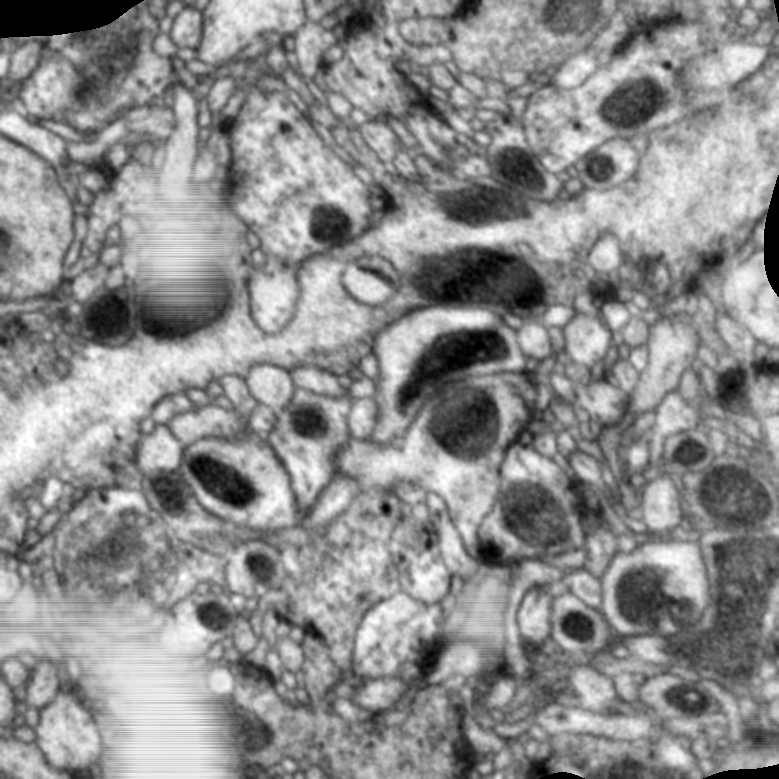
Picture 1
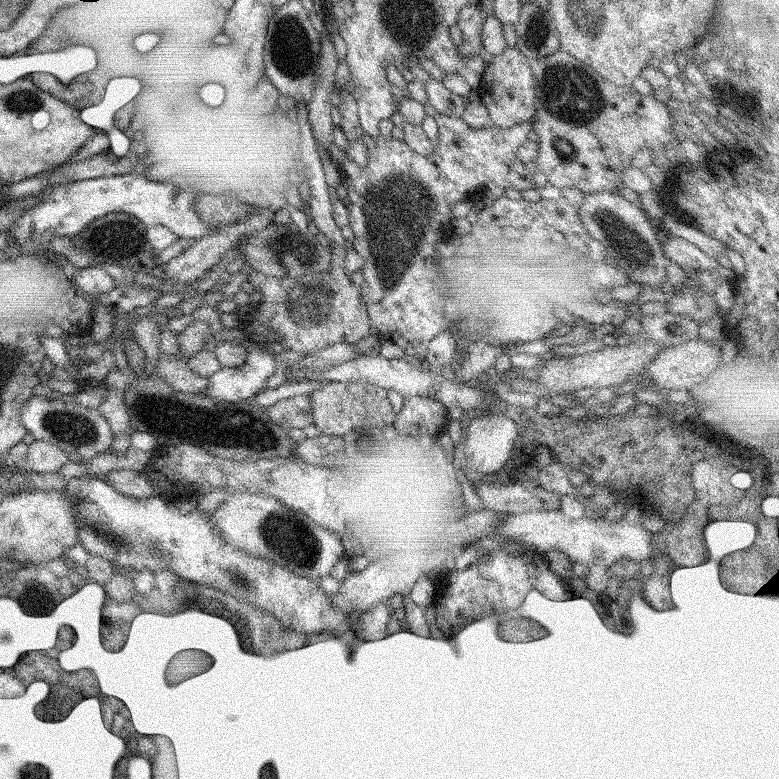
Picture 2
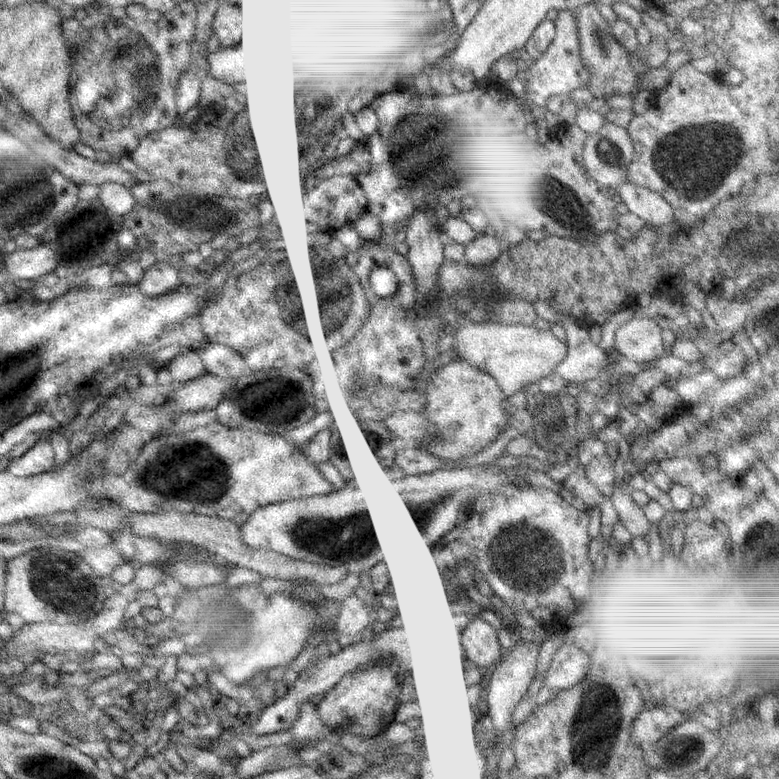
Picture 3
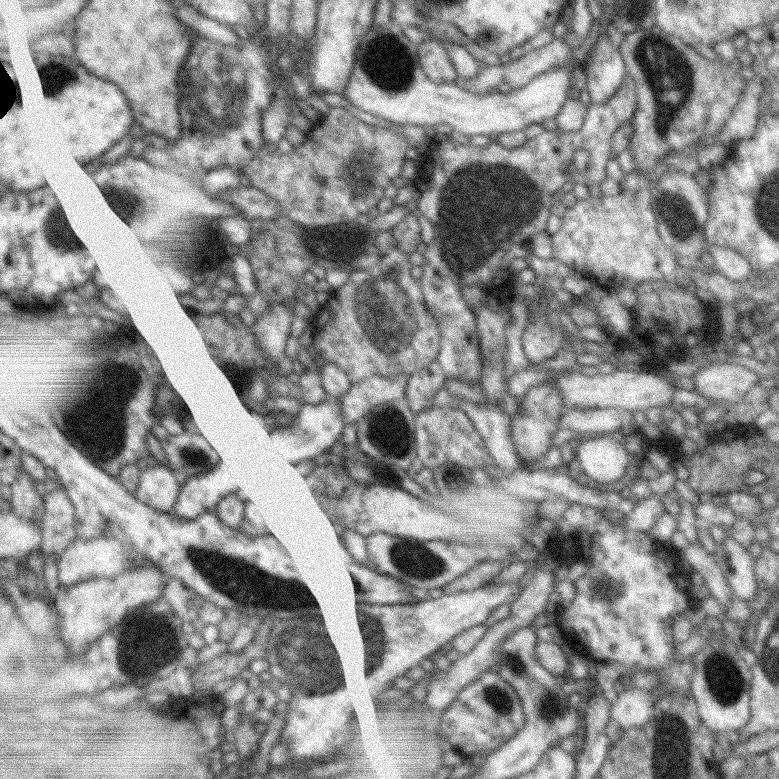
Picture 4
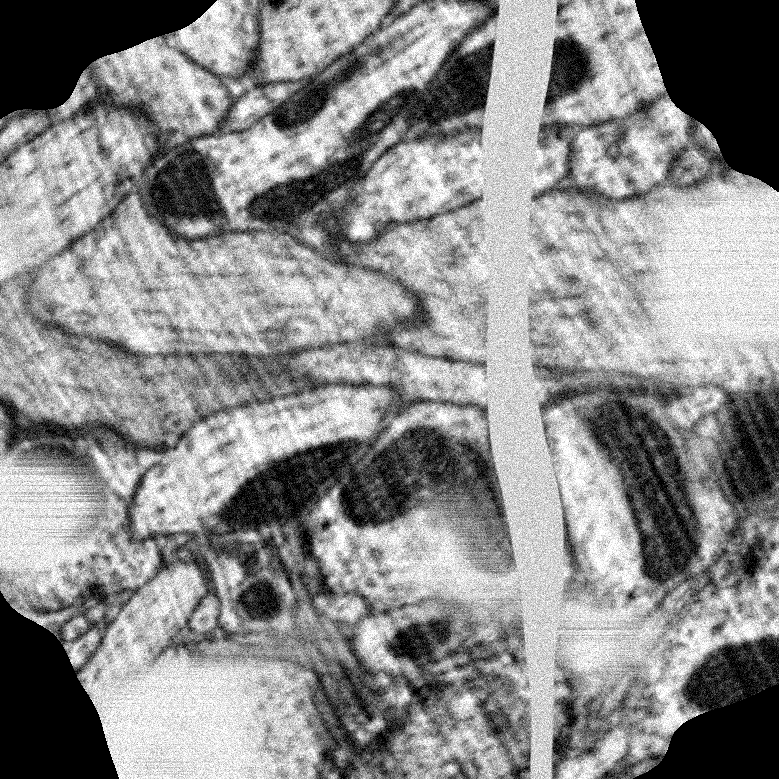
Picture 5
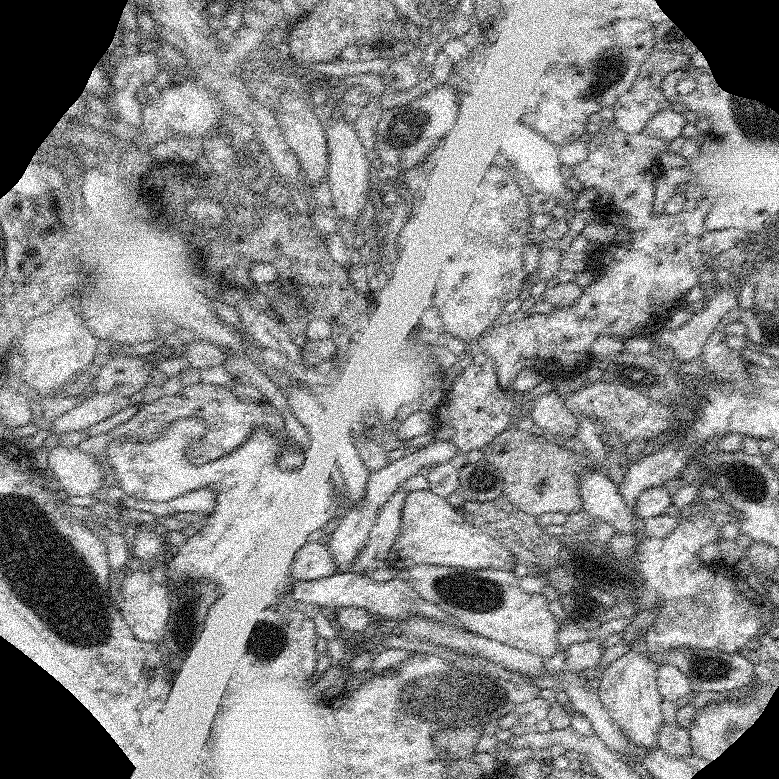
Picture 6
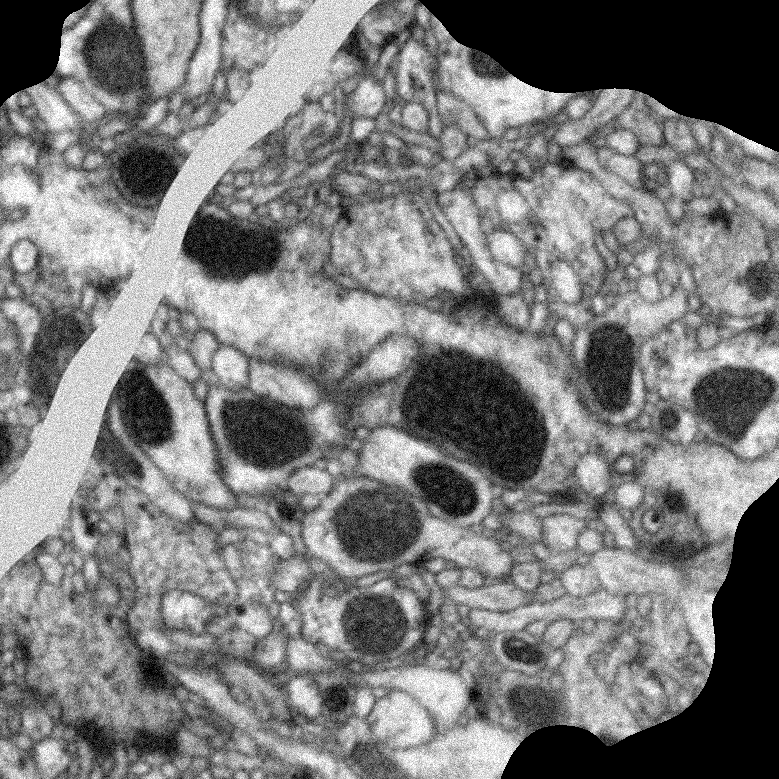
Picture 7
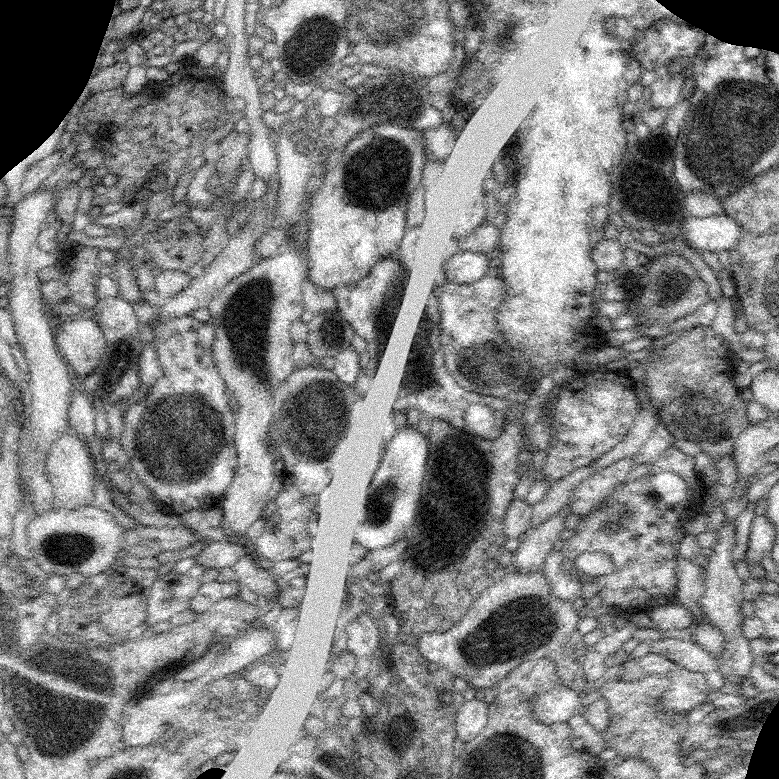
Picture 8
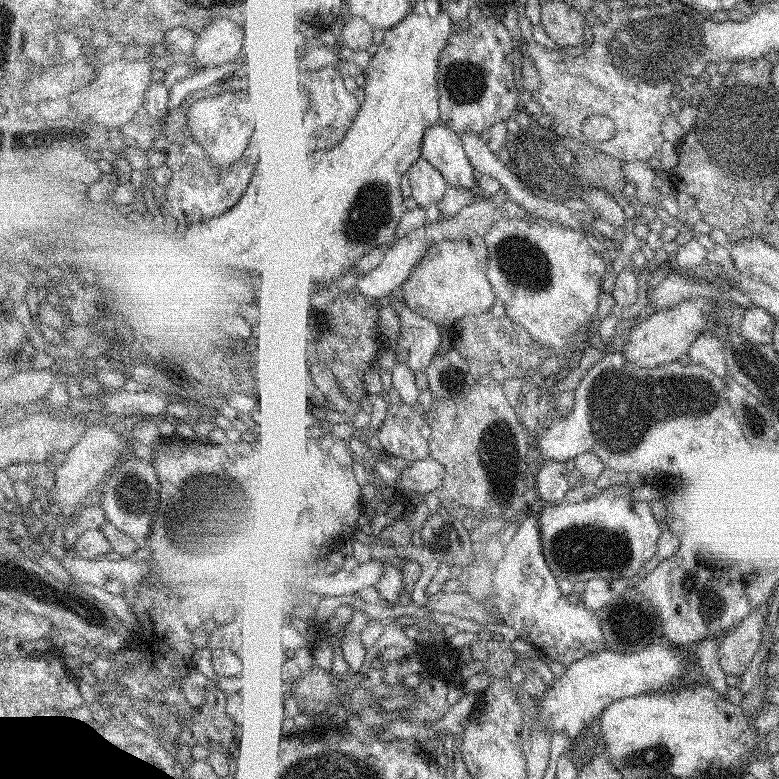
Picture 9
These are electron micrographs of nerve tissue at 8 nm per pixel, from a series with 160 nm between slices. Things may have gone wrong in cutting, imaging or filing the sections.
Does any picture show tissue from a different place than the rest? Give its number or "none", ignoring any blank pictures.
5

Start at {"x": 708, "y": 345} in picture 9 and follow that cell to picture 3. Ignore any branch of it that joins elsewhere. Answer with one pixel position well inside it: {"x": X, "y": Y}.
{"x": 40, "y": 458}

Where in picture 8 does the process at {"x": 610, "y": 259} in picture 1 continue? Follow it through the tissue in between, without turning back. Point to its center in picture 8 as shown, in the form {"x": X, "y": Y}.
{"x": 517, "y": 617}

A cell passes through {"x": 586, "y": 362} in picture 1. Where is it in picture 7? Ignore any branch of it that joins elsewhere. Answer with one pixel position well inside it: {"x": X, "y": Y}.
{"x": 559, "y": 530}

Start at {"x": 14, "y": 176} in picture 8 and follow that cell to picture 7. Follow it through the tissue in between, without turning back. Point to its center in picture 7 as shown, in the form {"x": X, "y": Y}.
{"x": 51, "y": 757}

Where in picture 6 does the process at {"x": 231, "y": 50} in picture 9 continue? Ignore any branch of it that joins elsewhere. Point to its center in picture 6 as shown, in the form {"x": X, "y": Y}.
{"x": 78, "y": 474}

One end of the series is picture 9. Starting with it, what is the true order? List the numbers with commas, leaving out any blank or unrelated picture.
9, 6, 2, 4, 3, 8, 7, 1

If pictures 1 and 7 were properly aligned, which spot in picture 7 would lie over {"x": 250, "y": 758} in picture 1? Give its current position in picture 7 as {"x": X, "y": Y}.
{"x": 8, "y": 626}

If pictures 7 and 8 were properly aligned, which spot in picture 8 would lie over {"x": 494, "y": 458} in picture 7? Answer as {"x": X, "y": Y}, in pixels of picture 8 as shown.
{"x": 419, "y": 537}

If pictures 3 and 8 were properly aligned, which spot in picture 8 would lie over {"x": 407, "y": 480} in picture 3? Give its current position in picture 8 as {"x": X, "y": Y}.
{"x": 291, "y": 358}

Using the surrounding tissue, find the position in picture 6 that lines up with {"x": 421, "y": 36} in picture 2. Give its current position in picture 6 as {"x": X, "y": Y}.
{"x": 751, "y": 111}

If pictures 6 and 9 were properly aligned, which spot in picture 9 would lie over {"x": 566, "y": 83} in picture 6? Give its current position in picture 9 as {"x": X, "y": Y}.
{"x": 155, "y": 639}

